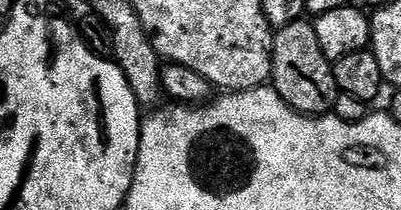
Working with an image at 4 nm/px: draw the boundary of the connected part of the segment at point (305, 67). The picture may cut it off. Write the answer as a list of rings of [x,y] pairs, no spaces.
[[[298,21],[276,28],[271,86],[283,102],[300,115],[325,117],[332,112],[339,94],[337,82],[331,60],[325,56],[323,49],[319,49],[319,37],[315,37],[312,22]]]

